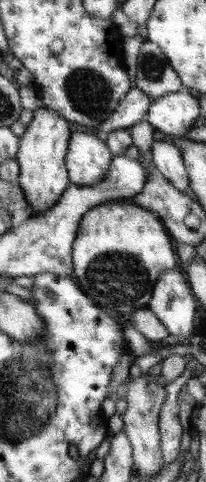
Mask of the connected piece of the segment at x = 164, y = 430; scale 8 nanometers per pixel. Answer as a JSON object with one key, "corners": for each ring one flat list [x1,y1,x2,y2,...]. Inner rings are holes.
{"corners":[[180,373,176,380,167,383,164,386,166,391,166,404,162,403,160,418,157,422,157,428,160,430,161,454,165,463,176,461,178,456,178,446,180,446,180,424,178,424,178,392,190,378,190,374]]}

